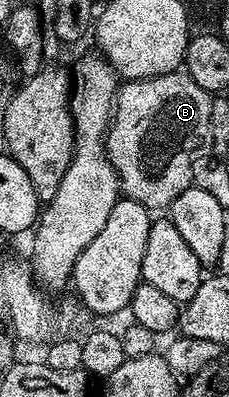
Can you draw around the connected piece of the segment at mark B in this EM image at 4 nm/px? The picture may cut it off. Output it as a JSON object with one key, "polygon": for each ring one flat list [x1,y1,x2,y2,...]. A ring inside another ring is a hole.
{"polygon":[[182,70,143,80,127,80,119,87,114,97,114,115,106,132,106,157,116,170,118,186,125,199,140,202,151,210,166,210,175,198,188,190,194,178,195,159,210,135,211,99,211,93,200,90]]}

